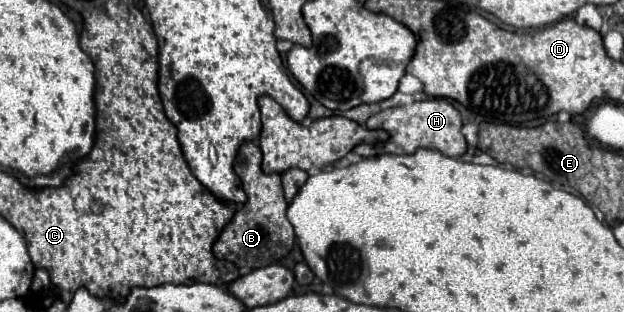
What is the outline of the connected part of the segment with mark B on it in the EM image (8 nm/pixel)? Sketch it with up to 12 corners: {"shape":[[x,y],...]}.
{"shape":[[256,142],[234,172],[248,200],[212,246],[256,270],[294,244],[280,174],[264,174]]}

